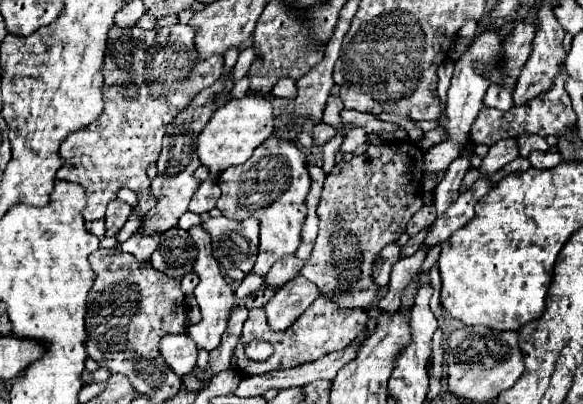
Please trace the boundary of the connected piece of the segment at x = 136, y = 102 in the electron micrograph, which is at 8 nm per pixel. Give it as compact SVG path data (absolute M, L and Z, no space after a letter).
M191 25L155 27L149 35L153 45L147 47L147 31L139 27L113 27L109 31L103 63L105 109L97 121L85 129L69 133L59 147L59 155L65 163L57 171L57 177L81 183L85 187L85 221L103 219L105 207L123 187L135 191L139 199L135 209L139 211L141 223L145 221L147 211L157 203L155 195L151 195L151 179L147 177L147 169L159 157L165 125L179 111L183 111L199 91L209 87L225 71L221 55L201 61L195 49L195 29Z

